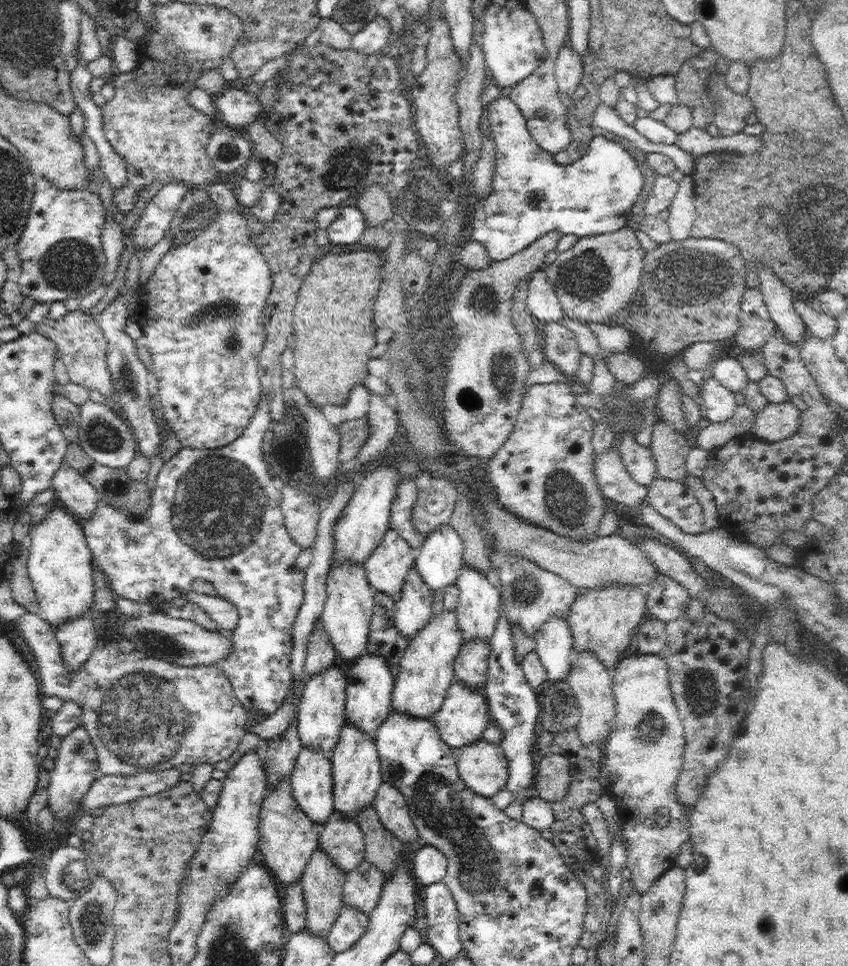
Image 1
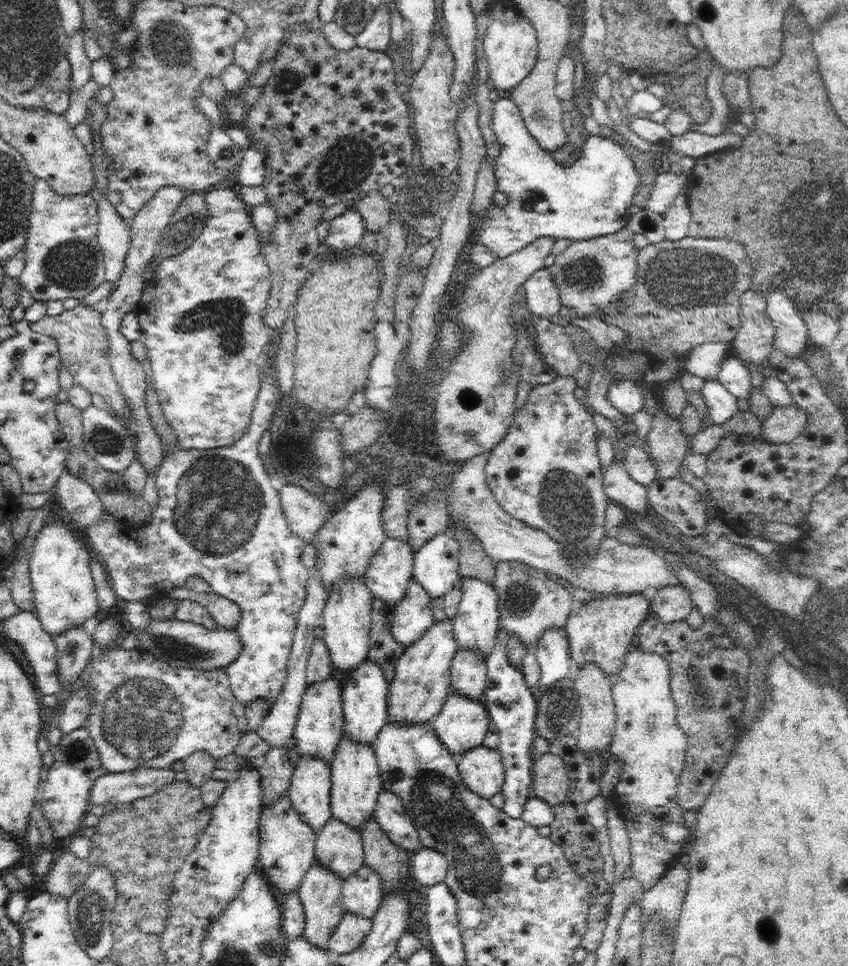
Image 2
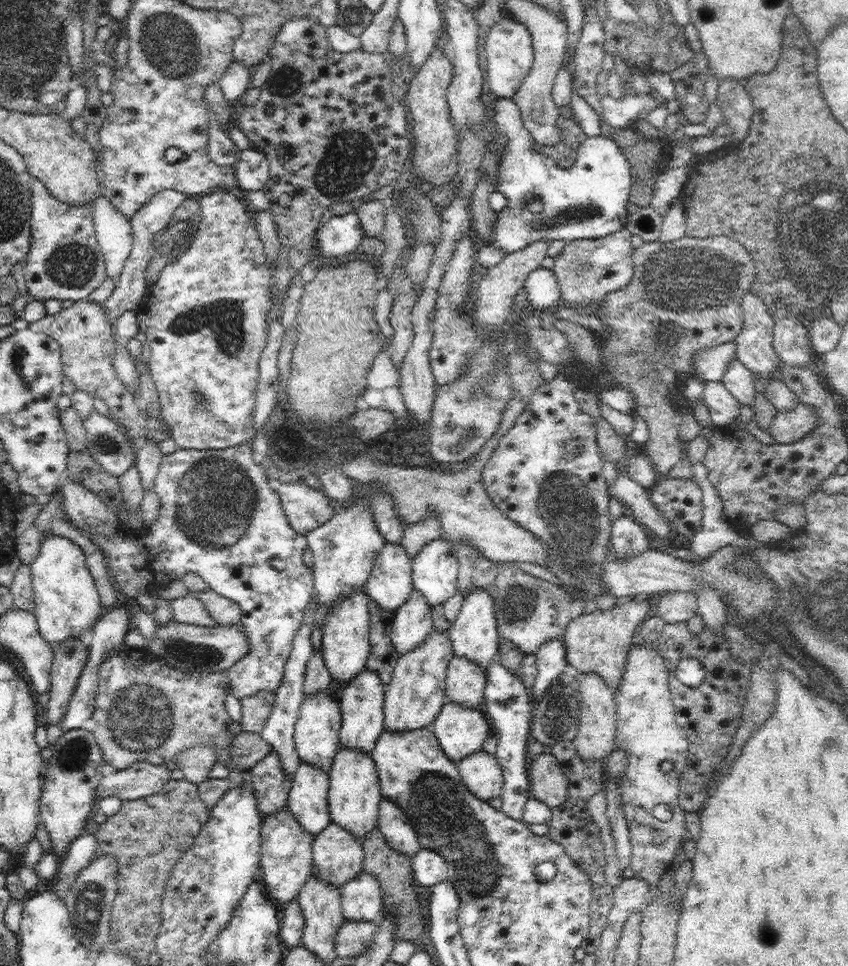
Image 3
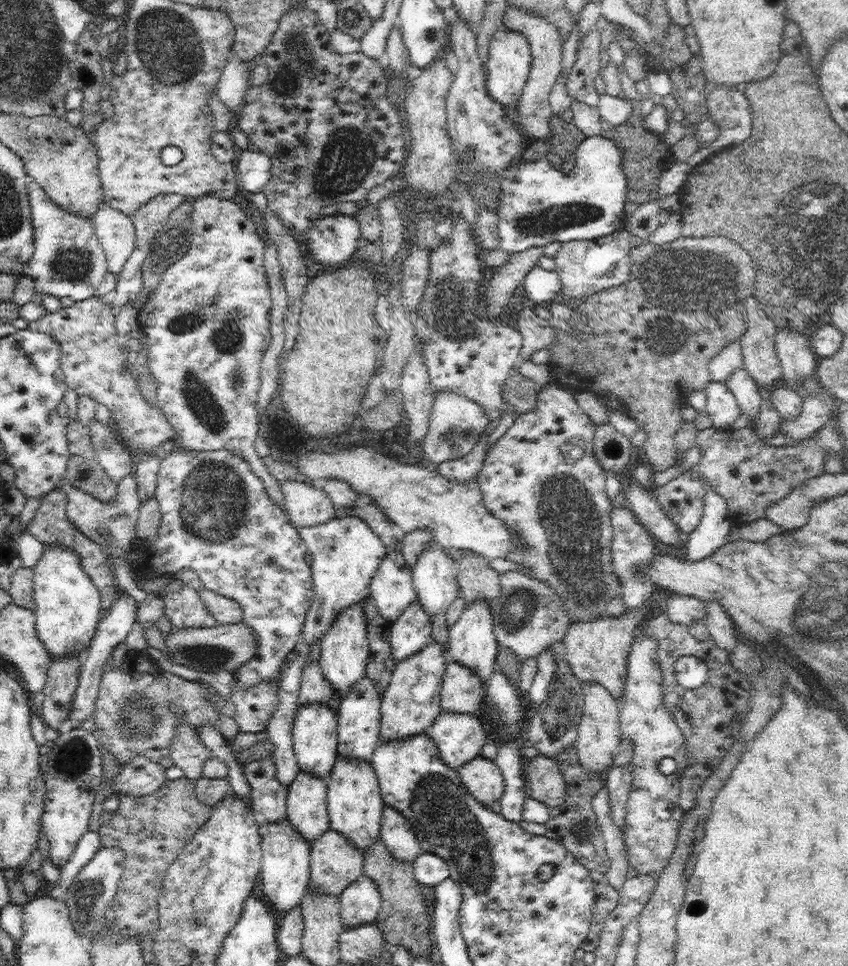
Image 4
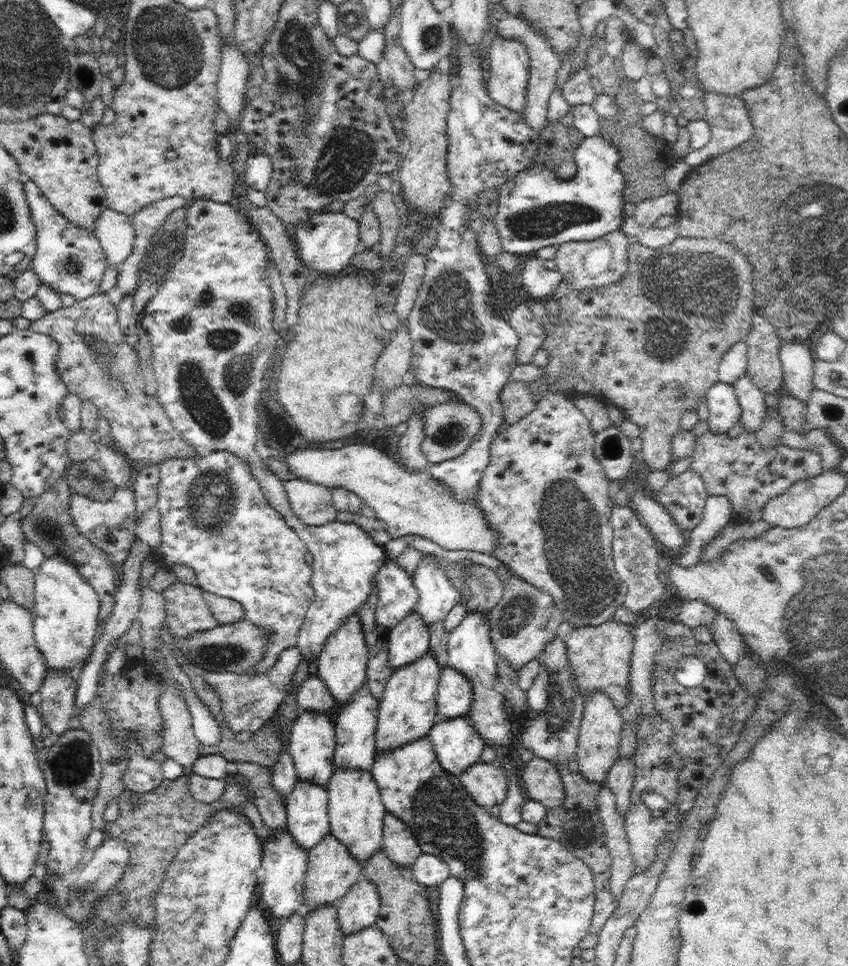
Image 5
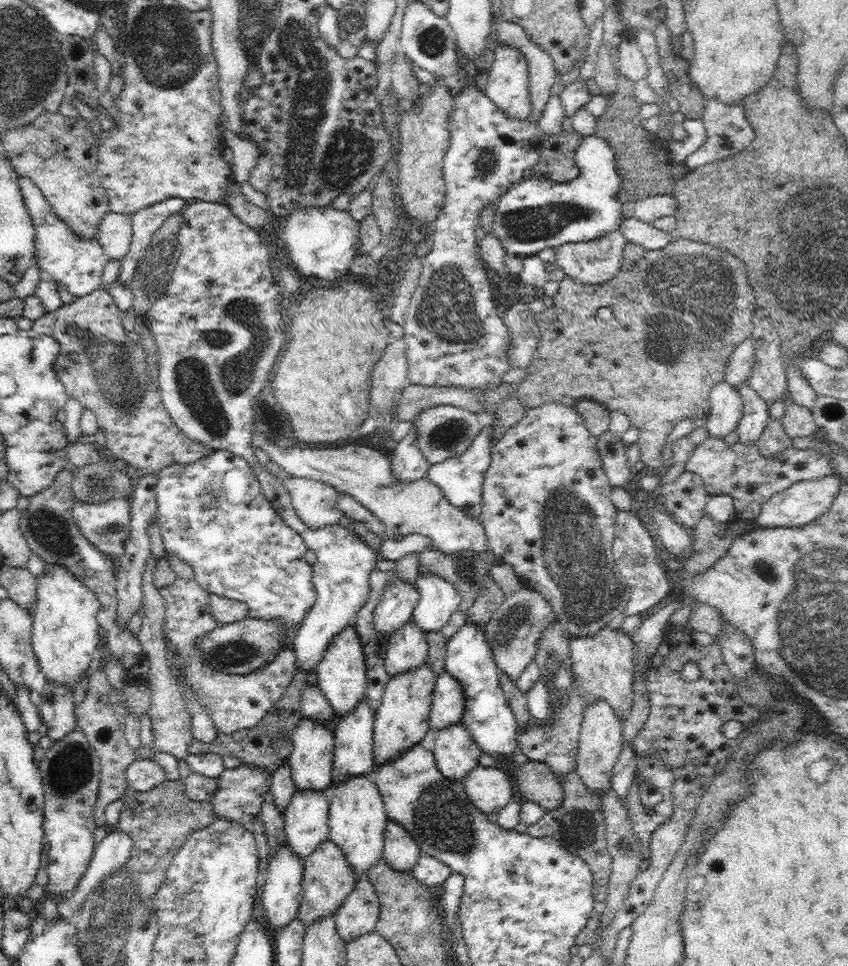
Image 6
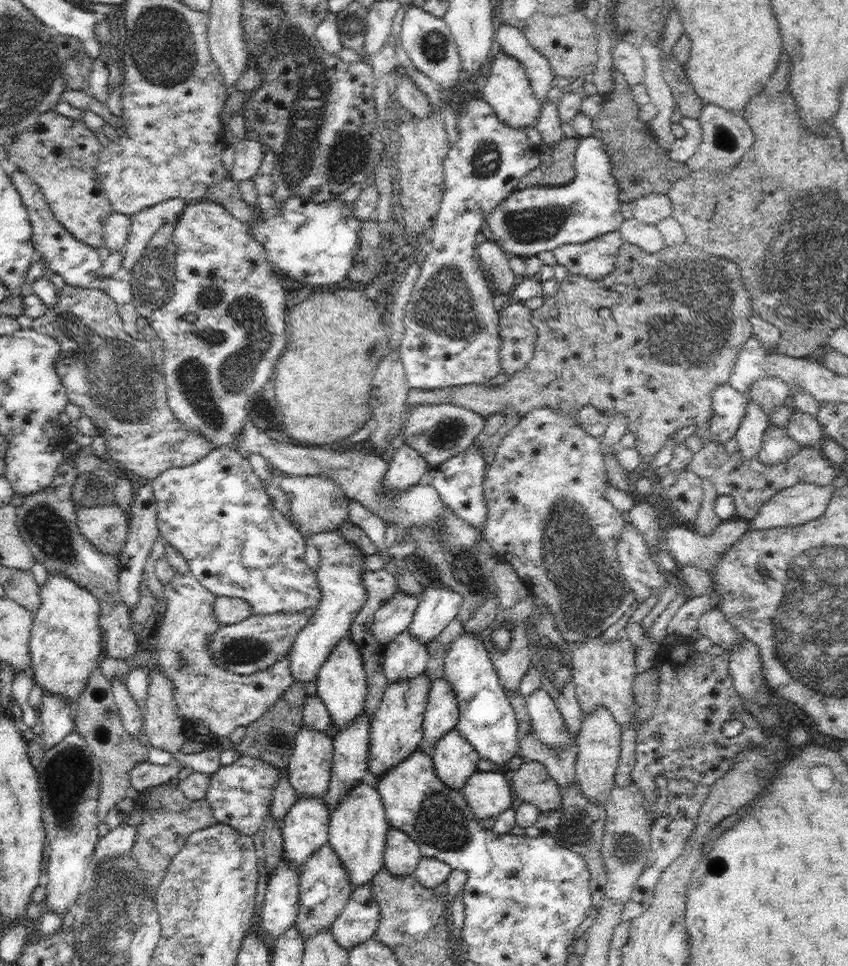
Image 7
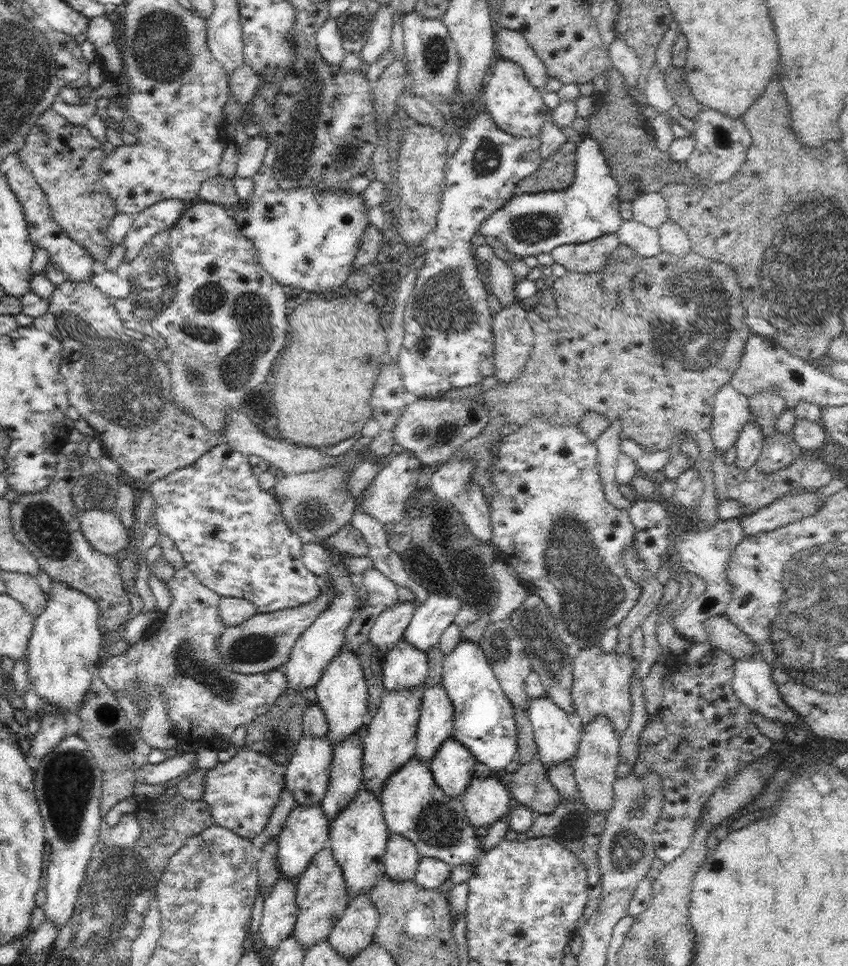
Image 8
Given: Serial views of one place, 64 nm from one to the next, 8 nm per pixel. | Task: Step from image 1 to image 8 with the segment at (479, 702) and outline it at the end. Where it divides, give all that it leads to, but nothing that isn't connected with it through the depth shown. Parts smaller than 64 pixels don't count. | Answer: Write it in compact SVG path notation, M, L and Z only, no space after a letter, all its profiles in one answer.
M450 735L430 761L430 771L442 793L463 798L474 776L474 764L476 757L470 749Z

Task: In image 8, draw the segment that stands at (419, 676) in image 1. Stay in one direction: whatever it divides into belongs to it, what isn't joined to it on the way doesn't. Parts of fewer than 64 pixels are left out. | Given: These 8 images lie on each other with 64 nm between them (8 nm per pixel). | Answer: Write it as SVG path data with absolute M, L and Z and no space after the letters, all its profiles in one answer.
M424 683L414 690L400 690L399 692L386 692L385 690L378 711L368 718L362 740L362 747L364 747L362 784L378 798L380 798L386 779L416 754L416 732L418 732L425 691Z

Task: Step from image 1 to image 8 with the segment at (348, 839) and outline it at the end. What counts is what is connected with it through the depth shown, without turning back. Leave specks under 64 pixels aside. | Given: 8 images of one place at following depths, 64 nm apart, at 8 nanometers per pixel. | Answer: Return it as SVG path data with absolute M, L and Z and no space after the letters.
M326 846L318 851L310 861L306 870L298 877L296 884L296 904L298 905L298 916L293 930L294 937L298 943L304 947L304 950L322 939L328 938L338 919L348 908L348 889L342 867L334 859L332 849Z

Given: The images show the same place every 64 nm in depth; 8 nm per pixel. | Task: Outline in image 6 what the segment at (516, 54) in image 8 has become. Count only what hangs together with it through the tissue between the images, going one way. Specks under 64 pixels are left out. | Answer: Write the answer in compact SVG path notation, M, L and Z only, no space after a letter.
M503 16L496 18L498 40L510 47L516 47L524 53L529 74L529 98L532 111L529 121L537 124L544 113L548 99L552 96L552 88L558 82L558 72L554 59L542 49L538 43L532 41L526 33L526 29Z

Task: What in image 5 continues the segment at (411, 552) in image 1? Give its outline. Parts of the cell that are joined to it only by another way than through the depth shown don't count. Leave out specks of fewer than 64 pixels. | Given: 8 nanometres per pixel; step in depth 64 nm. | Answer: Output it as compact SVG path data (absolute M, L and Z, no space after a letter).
M398 559L386 560L385 564L375 575L376 587L378 588L378 603L376 604L376 621L379 626L394 629L412 609L416 608L418 594L413 586L412 576L409 576L400 566Z

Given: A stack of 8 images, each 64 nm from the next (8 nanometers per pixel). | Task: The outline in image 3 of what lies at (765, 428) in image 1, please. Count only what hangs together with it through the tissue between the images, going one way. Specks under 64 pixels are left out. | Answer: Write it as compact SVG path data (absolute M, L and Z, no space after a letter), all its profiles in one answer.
M800 403L792 412L777 411L768 431L776 443L790 444L810 433L816 427L816 419L816 408Z

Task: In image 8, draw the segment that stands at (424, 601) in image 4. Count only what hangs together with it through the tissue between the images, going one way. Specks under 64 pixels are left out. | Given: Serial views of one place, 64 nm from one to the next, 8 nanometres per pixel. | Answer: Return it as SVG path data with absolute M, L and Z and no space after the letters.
M429 593L427 600L414 611L411 624L403 637L414 647L428 652L430 647L439 645L442 634L453 624L460 606L456 596Z

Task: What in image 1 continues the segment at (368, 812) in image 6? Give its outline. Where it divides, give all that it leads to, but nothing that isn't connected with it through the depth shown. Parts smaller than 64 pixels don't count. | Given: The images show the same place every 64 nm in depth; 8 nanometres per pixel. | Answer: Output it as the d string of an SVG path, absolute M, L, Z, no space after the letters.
M345 723L340 731L340 739L330 756L334 783L332 792L334 810L356 818L358 811L374 804L376 791L383 781L375 740L370 735L366 735L362 729L354 727L352 723Z

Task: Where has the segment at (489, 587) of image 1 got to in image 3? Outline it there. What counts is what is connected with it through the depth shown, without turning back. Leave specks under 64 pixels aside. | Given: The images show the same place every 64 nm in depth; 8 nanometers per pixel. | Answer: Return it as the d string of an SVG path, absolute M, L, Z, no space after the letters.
M472 590L463 600L460 613L457 614L449 629L452 651L454 655L464 655L467 659L480 663L480 667L488 674L488 667L494 655L499 654L500 646L497 619L494 614L494 595L486 590Z

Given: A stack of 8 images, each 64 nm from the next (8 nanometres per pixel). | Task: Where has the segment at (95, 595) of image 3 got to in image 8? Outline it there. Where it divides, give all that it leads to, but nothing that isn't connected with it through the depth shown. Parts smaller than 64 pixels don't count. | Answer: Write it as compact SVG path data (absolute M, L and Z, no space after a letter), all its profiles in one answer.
M62 581L53 582L53 585L54 586L52 586L50 592L45 593L46 609L35 618L35 624L28 642L28 650L26 652L26 658L28 659L28 679L30 679L30 688L34 689L42 698L42 705L52 704L55 706L55 708L59 708L59 710L67 712L70 710L74 711L74 709L79 710L79 708L81 708L82 700L88 693L94 673L98 672L99 670L102 654L102 633L99 630L100 610L98 604L96 604L95 601L90 596L87 596L84 592L75 590L68 584L64 584Z

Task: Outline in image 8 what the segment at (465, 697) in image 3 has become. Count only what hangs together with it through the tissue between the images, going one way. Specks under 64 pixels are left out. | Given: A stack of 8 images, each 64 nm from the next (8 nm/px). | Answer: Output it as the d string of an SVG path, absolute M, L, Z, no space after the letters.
M434 680L426 687L416 732L416 757L430 763L440 745L454 730L454 708L442 680Z

